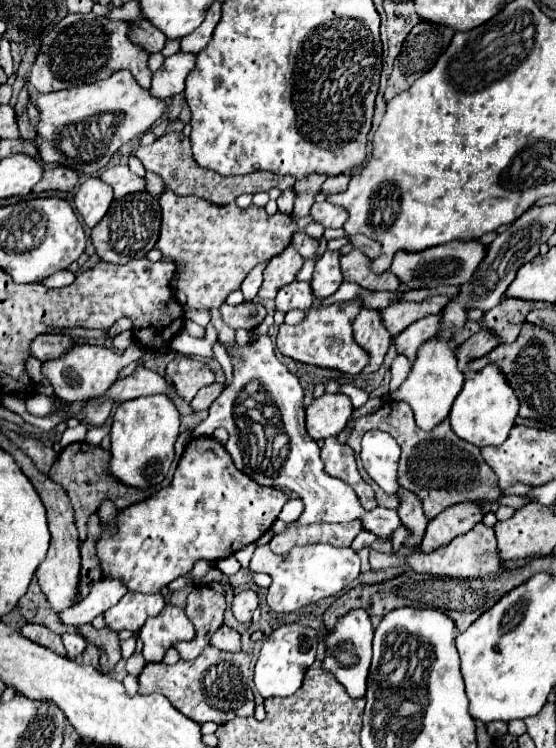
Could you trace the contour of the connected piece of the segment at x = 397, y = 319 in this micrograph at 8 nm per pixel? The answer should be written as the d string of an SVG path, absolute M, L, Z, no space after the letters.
M430 296L422 302L400 302L400 304L392 304L392 308L384 308L384 312L380 312L380 318L384 320L386 330L396 336L400 330L408 328L412 322L426 318L430 314L438 314L446 304L448 304L448 296Z

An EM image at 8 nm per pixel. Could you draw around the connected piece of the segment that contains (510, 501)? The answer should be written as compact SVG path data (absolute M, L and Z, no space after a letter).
M516 495L502 496L498 499L498 502L500 505L506 505L506 506L513 507L515 510L526 505L530 501L531 500L528 500L526 496L516 496Z

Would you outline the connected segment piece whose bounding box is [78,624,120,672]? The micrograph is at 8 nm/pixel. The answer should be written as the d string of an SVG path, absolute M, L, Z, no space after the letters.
M92 624L78 626L78 632L88 640L94 642L100 648L100 670L110 672L114 664L120 660L120 640L118 634L110 628L106 630L94 630Z

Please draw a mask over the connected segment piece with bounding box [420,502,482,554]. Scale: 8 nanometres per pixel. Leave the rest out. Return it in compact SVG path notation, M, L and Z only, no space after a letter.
M474 502L454 504L452 508L440 512L440 516L428 522L420 550L428 554L436 548L442 548L450 544L456 536L470 532L480 520L482 520L482 508L476 506Z

